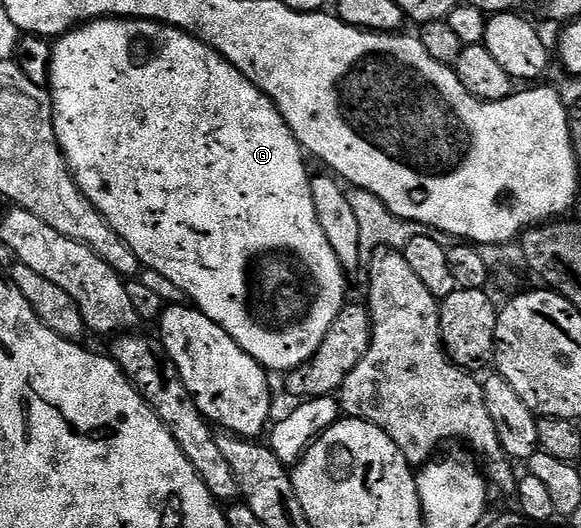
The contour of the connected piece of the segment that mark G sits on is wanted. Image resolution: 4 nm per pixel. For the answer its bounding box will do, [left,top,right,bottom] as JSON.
[48,20,346,374]

